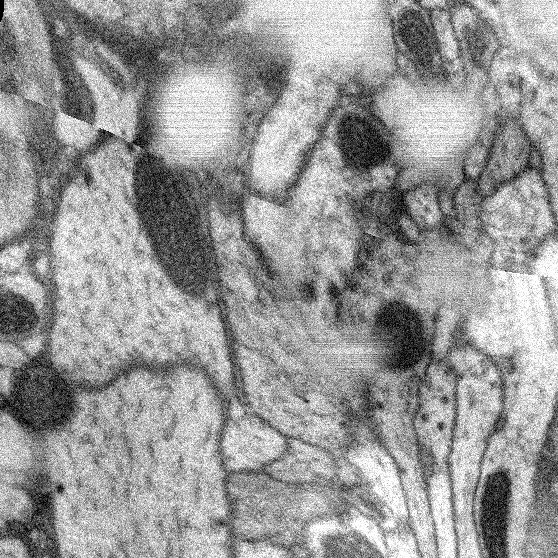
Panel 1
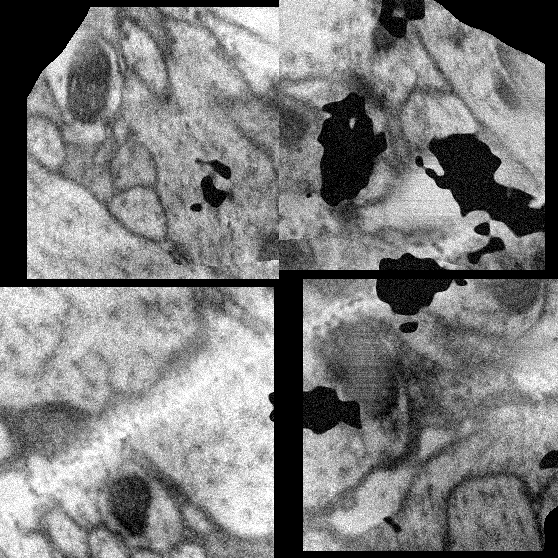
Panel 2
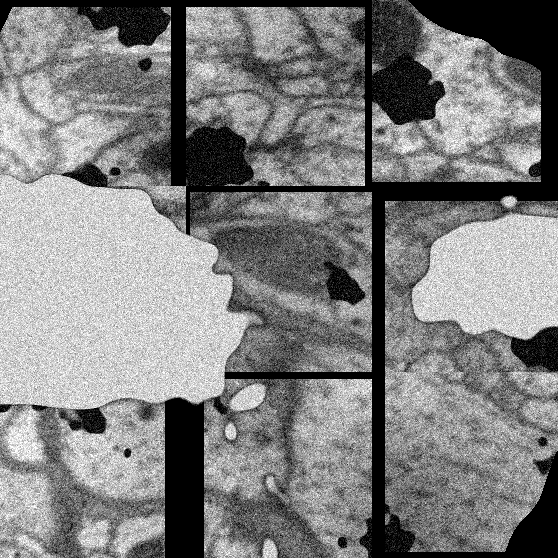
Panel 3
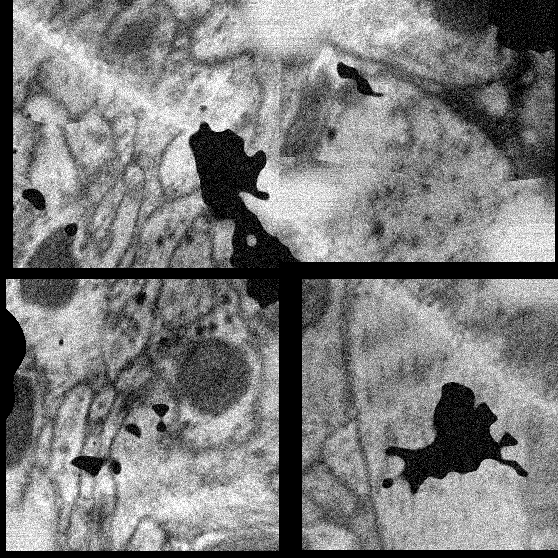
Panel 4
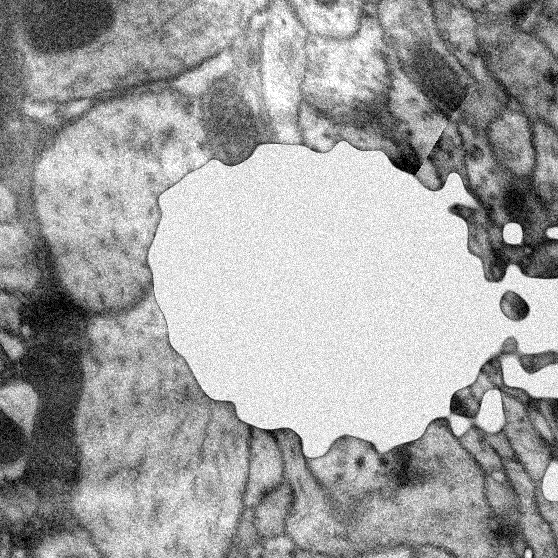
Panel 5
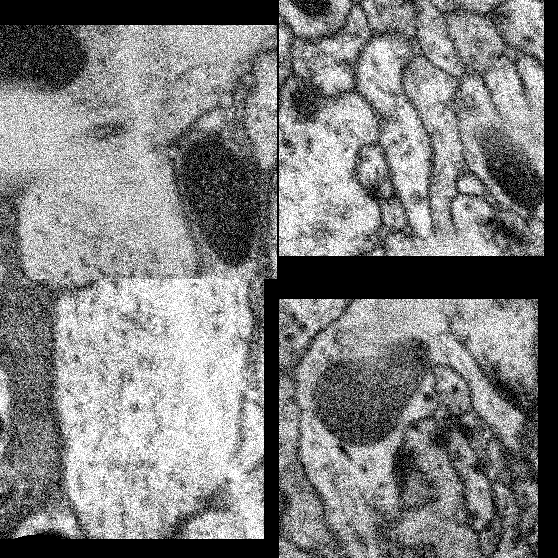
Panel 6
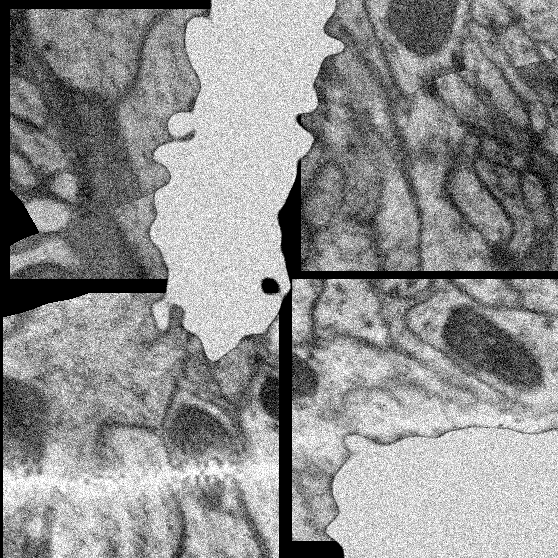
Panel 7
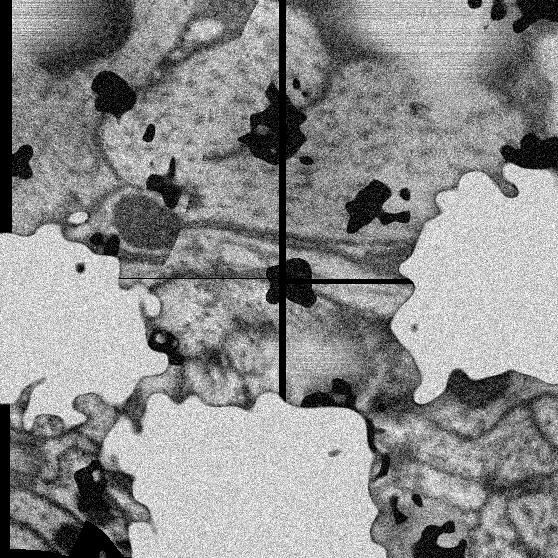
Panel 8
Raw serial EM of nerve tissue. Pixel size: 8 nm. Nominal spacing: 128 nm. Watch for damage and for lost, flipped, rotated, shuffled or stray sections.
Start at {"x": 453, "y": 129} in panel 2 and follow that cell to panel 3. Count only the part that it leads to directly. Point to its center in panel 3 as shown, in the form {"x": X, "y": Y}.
{"x": 279, "y": 34}

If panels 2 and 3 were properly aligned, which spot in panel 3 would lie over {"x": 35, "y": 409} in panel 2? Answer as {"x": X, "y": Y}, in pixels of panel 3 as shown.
{"x": 324, "y": 551}

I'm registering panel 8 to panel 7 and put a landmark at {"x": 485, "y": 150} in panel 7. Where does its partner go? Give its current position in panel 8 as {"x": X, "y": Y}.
{"x": 496, "y": 446}

